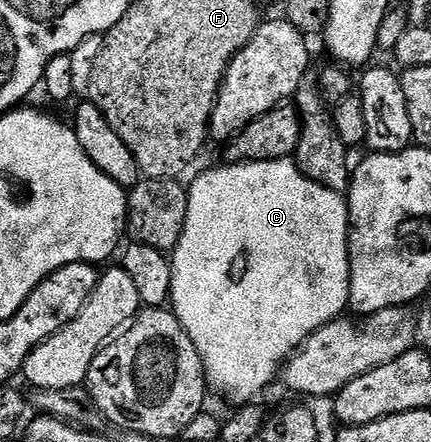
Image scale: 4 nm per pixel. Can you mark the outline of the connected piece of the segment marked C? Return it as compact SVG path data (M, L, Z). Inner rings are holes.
M286 159L283 161L246 161L244 163L225 163L222 164L222 169L209 169L206 173L201 173L193 181L193 186L188 186L187 192L189 194L189 202L187 203L187 219L185 220L185 226L183 227L183 235L179 239L176 249L171 254L171 264L173 270L171 271L171 291L169 292L169 301L171 302L171 312L179 319L179 323L183 327L183 331L191 339L191 343L199 351L201 356L201 362L205 368L205 380L208 388L213 389L217 393L222 393L229 401L234 401L234 406L240 407L246 403L252 402L269 384L273 381L273 376L278 376L279 370L284 366L285 362L289 360L289 357L293 352L303 344L306 339L316 329L322 329L323 326L329 324L331 321L338 320L342 316L341 312L346 312L349 303L349 206L346 198L342 194L325 189L321 185L315 184L313 181L309 181L302 175L301 170L297 168L296 164L292 160Z

